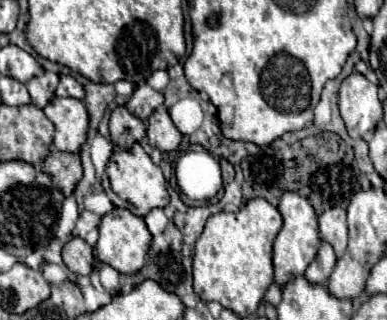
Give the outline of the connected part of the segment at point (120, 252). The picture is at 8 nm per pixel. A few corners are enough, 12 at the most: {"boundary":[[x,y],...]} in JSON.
{"boundary":[[127,208],[101,218],[99,262],[143,268],[151,234]]}

